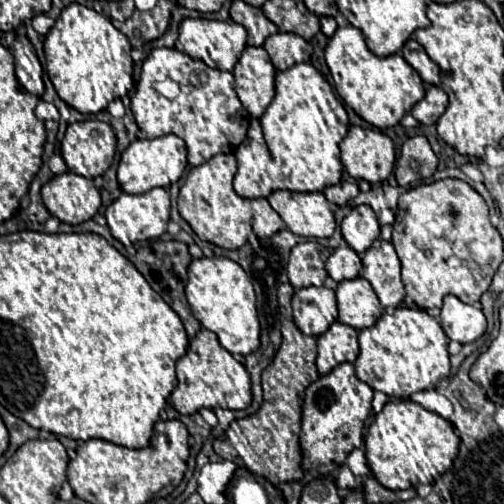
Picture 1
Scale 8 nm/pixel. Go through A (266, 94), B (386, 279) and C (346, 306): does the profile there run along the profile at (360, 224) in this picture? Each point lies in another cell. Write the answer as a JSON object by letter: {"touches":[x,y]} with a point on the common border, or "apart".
{"A":"apart","B":{"touches":[370,245]},"C":"apart"}

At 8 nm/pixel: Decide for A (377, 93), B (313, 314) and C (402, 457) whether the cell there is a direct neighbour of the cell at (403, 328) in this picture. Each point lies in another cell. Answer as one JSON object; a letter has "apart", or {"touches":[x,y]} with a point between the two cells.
{"A":"apart","B":"apart","C":{"touches":[402,398]}}

